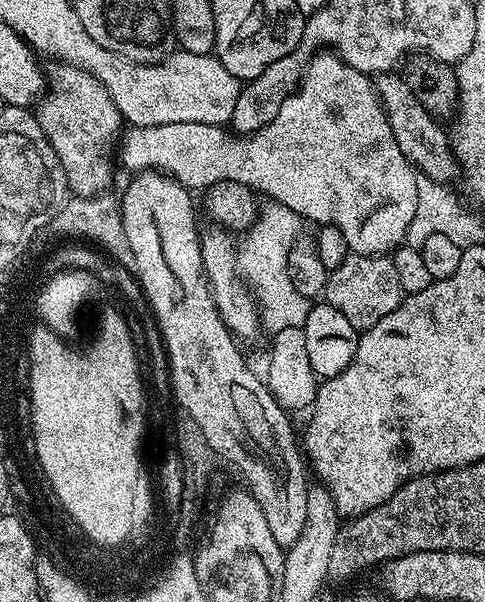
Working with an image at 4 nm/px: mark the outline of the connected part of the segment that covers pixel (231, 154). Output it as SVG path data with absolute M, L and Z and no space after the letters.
M319 52L311 58L301 86L280 104L280 112L264 128L245 136L235 136L227 130L191 122L135 126L127 129L121 139L122 162L130 172L165 172L191 192L205 191L218 181L236 181L254 192L263 190L267 199L292 208L304 220L311 218L335 226L356 254L382 256L403 245L417 208L415 167L396 144L375 83L337 54Z

